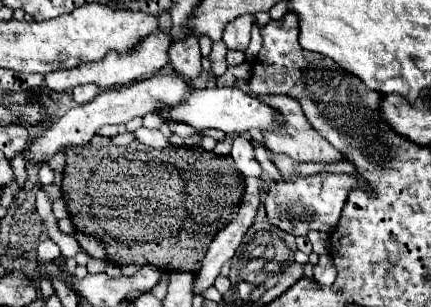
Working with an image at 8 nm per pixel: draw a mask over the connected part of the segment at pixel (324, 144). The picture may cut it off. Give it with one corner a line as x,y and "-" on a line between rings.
263,96
261,100
265,100
265,104
269,102
269,106
277,108
283,116
285,116
285,128
277,130
277,132
263,132
265,134
265,146
277,154
285,154
297,162
321,162
321,164
335,164
345,160
345,156
335,150
325,138
321,138
321,134
317,134
317,130
313,130
313,126
307,122
301,104
295,98
289,96

